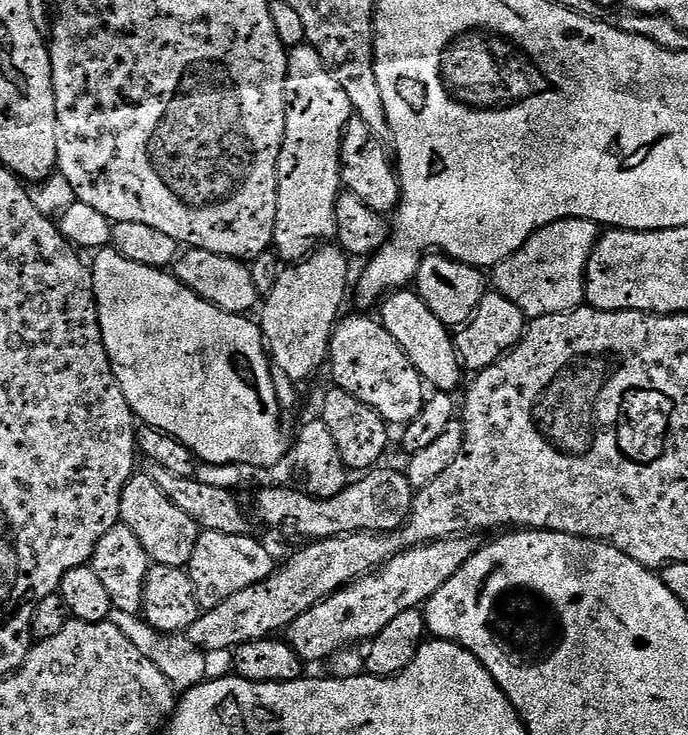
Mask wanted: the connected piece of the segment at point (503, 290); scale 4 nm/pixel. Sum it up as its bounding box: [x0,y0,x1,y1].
[495,220,598,314]

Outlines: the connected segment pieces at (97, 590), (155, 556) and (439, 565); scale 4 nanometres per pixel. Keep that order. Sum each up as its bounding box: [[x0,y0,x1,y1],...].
[[60,565,208,691],[120,472,202,568],[286,539,478,661]]

